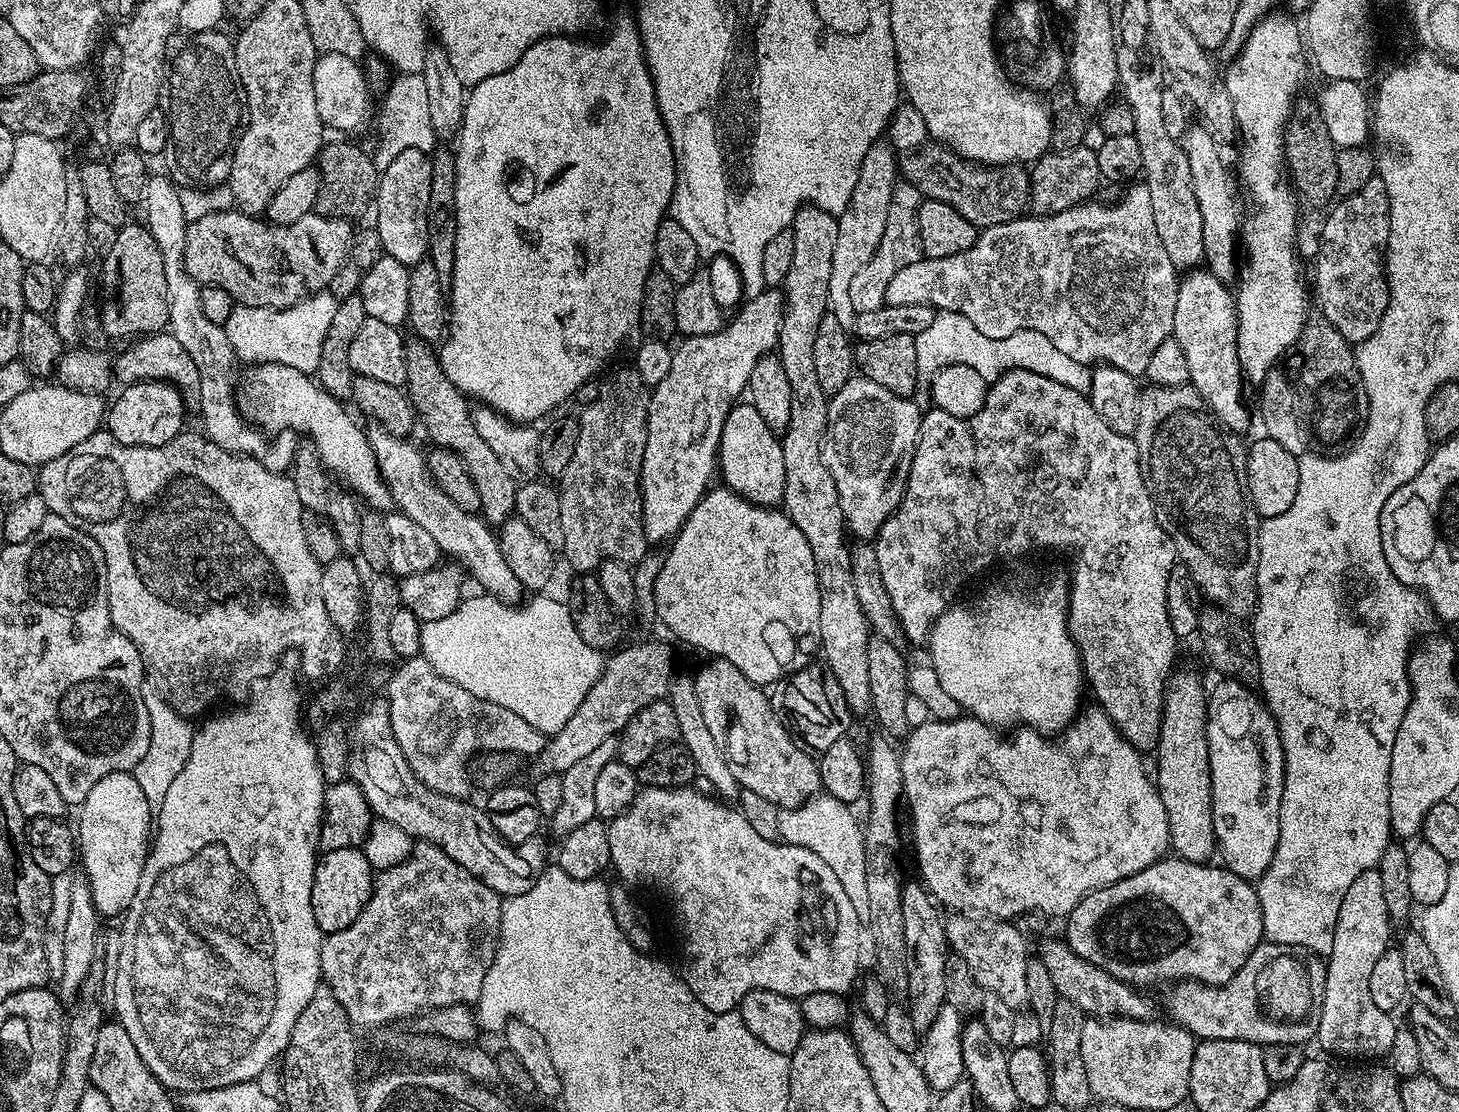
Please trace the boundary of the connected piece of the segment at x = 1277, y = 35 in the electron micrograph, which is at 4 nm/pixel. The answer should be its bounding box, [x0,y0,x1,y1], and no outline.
[1223,10,1310,386]

